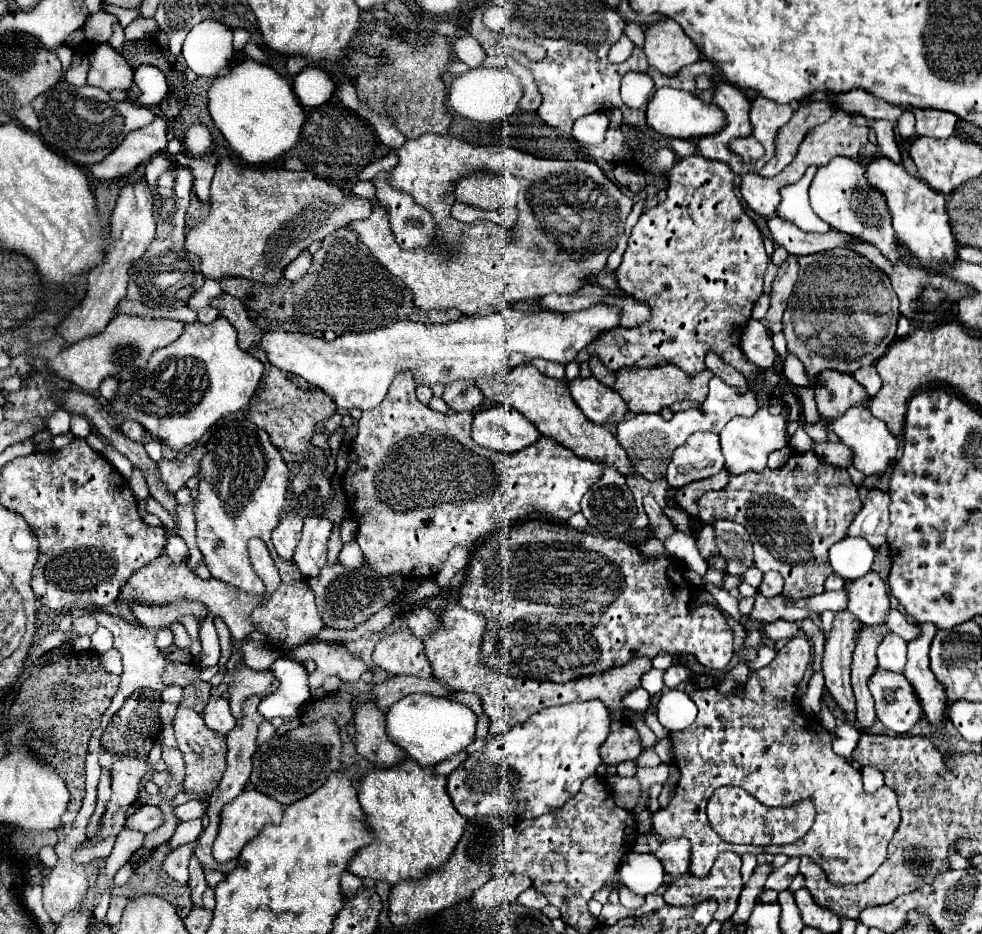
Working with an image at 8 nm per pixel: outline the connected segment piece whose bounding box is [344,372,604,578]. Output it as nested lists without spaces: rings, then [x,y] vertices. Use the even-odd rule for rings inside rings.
[[[410,372],[398,374],[382,404],[362,414],[358,420],[358,436],[350,444],[344,492],[350,500],[356,496],[356,542],[372,570],[382,576],[400,572],[410,578],[434,578],[454,546],[472,550],[476,542],[498,528],[532,518],[566,522],[572,514],[580,512],[580,500],[600,478],[604,470],[602,464],[578,458],[572,450],[546,436],[540,436],[532,448],[514,454],[486,450],[474,444],[470,436],[470,412],[448,416],[432,412],[416,398],[414,388],[416,382]]]

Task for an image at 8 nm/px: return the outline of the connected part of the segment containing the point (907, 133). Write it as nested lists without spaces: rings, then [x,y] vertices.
[[[904,110],[904,114],[898,118],[896,122],[896,128],[898,128],[898,134],[904,136],[904,138],[914,138],[916,136],[916,130],[914,130],[914,116],[910,114],[910,110]]]

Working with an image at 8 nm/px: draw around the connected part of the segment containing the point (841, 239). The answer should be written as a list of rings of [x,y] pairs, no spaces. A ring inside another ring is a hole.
[[[780,216],[766,218],[766,224],[772,234],[772,240],[794,256],[816,254],[830,248],[848,248],[852,242],[856,242],[836,230],[830,230],[826,234],[806,234],[796,224],[790,224],[790,220],[782,220]]]

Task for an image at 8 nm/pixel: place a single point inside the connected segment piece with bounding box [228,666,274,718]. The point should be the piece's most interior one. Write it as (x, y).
(245, 682)

